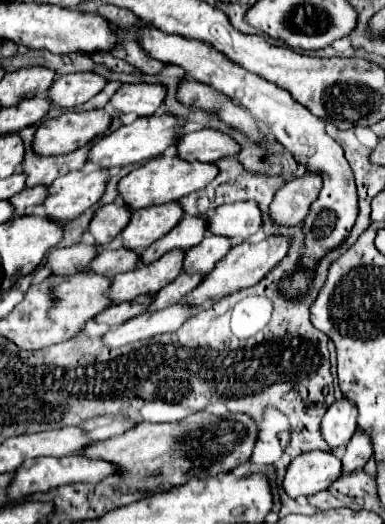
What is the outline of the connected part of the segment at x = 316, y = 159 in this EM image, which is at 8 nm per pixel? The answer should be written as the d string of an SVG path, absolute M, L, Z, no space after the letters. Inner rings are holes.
M151 28L143 32L141 44L149 56L185 68L193 80L211 86L227 94L233 102L245 106L251 112L251 116L257 118L261 124L265 124L271 136L297 158L297 162L307 162L309 170L323 172L323 188L319 192L319 198L311 204L309 216L305 218L303 264L311 268L323 254L341 246L343 240L349 236L349 230L353 228L353 222L357 218L357 192L355 192L351 168L343 158L343 148L331 136L327 136L325 122L315 114L311 114L305 106L295 102L287 90L263 80L257 74L243 70L241 66L229 62L221 52L217 52L215 48L203 42L163 34Z

